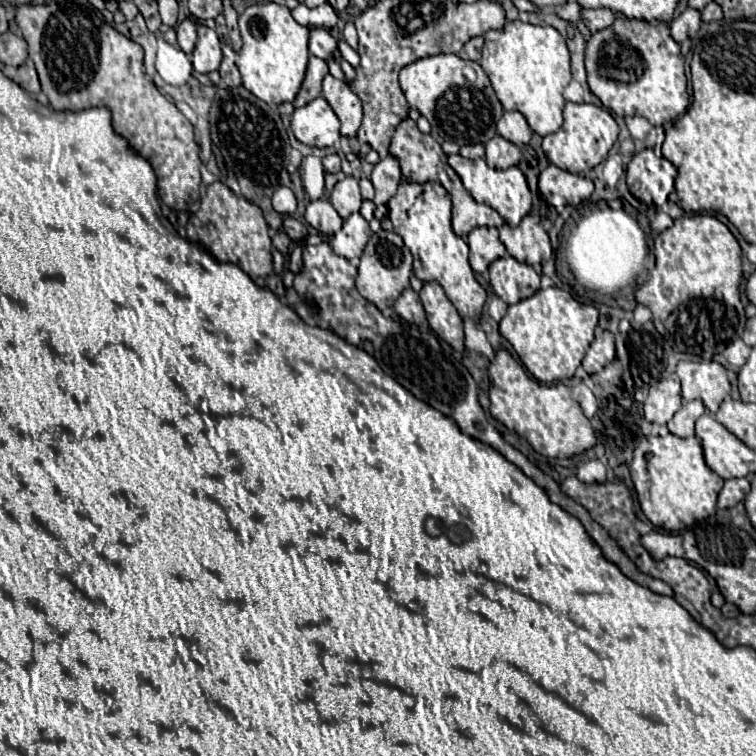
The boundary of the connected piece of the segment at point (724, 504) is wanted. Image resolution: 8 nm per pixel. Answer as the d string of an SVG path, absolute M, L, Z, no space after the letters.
M726 479L724 487L718 495L718 509L728 509L734 507L744 499L744 495L750 491L748 479Z

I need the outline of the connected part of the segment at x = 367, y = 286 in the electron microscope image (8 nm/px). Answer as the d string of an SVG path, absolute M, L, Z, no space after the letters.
M380 229L378 233L374 233L370 237L370 241L368 241L368 245L360 257L356 289L366 301L374 303L380 311L384 311L386 307L394 305L394 301L398 299L398 295L406 287L410 287L410 275L412 275L412 253L410 253L410 249L404 245L400 235L396 235L394 231Z

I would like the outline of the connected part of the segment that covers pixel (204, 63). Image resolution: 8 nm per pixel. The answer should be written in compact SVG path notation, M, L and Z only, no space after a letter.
M198 27L198 43L192 53L192 63L198 73L212 73L218 71L222 61L222 51L220 51L220 39L214 29L208 27Z

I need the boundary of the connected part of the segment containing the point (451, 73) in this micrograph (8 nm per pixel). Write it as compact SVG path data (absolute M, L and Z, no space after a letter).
M432 55L418 59L406 65L400 71L400 87L410 103L412 109L418 109L432 125L432 133L440 135L444 141L454 141L458 145L472 145L472 143L486 143L490 137L496 135L496 123L502 117L502 105L490 85L488 75L476 61L460 59L458 55Z

